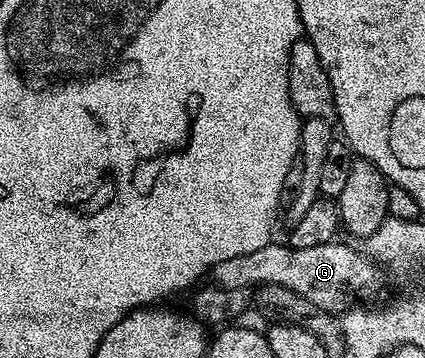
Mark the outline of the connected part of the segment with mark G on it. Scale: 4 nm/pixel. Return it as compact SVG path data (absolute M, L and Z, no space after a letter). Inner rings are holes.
M273 242L262 250L250 250L250 254L238 254L238 258L226 258L210 270L210 280L217 288L255 289L261 284L286 286L294 294L314 302L314 306L333 314L343 314L357 303L359 296L376 296L384 288L384 280L376 276L377 265L355 252L346 244L333 242L322 246L293 248L287 243Z

